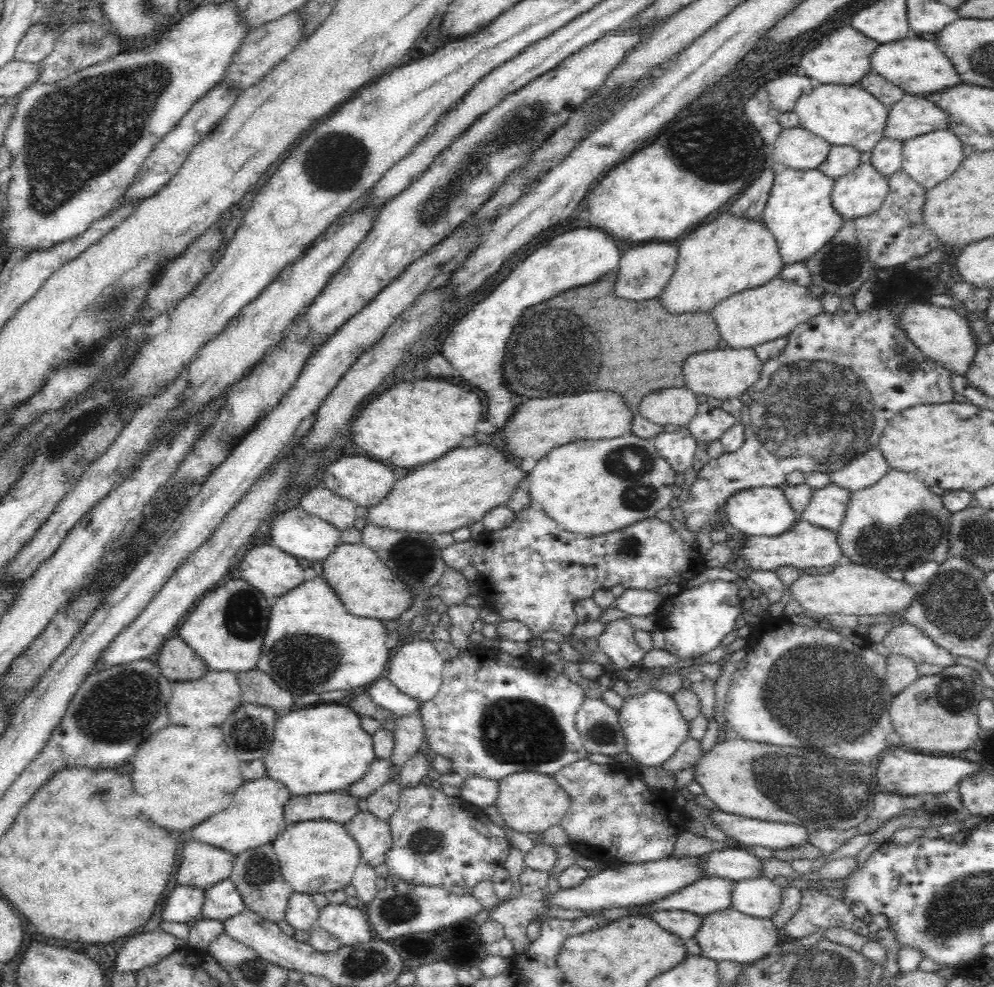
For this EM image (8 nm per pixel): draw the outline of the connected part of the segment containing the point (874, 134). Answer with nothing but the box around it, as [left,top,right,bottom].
[793,84,889,153]

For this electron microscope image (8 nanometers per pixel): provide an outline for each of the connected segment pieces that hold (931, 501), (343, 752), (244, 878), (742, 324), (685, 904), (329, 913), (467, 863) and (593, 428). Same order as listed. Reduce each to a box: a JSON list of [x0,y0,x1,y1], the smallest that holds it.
[[837,469,951,574],[262,704,376,795],[229,843,295,923],[711,276,822,348],[633,877,735,916],[316,904,375,945],[385,781,513,896],[500,392,637,460]]

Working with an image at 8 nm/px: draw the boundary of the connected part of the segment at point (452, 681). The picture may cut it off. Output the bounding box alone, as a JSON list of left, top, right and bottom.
[419,646,589,781]

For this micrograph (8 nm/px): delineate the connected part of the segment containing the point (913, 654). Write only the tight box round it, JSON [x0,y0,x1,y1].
[882,622,957,668]

